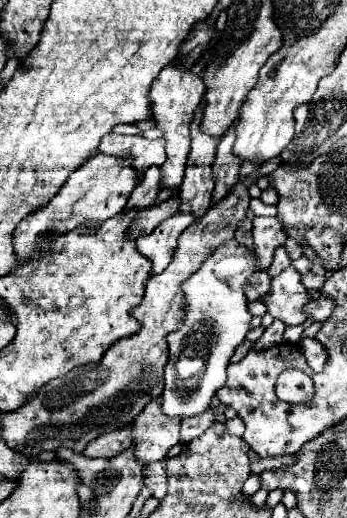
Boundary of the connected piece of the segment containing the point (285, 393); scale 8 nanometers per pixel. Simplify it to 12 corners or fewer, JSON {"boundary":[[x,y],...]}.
{"boundary":[[299,369],[279,375],[281,401],[303,403],[313,395],[313,381]]}

